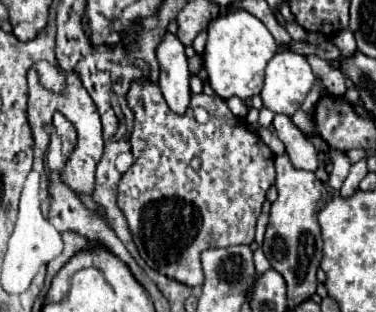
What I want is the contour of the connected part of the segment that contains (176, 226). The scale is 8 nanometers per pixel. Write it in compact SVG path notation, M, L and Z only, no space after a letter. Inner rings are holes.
M141 77L131 83L127 91L129 109L135 115L135 127L131 133L131 153L135 157L133 165L127 173L123 173L119 183L119 209L123 211L133 241L147 261L149 267L155 271L187 285L197 287L203 285L203 269L199 255L211 247L229 247L229 245L251 245L255 237L255 223L265 203L265 193L275 183L275 169L273 169L273 151L261 143L261 137L247 129L237 117L229 111L227 101L219 95L195 95L191 93L189 111L185 115L173 115L169 111L161 89L157 83ZM195 107L205 107L209 113L209 121L205 125L197 123L193 117ZM199 157L201 167L199 171L191 169L191 159Z

